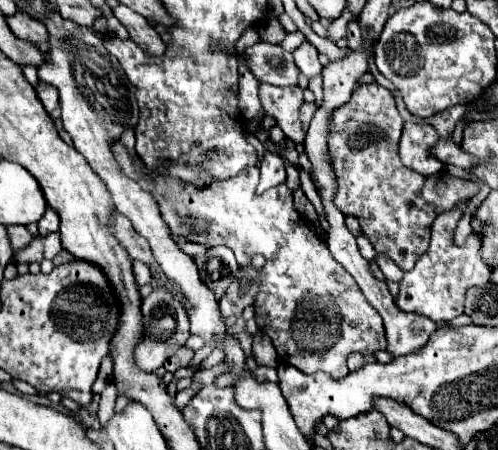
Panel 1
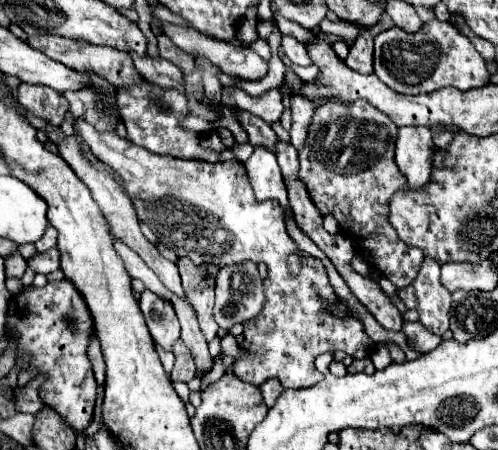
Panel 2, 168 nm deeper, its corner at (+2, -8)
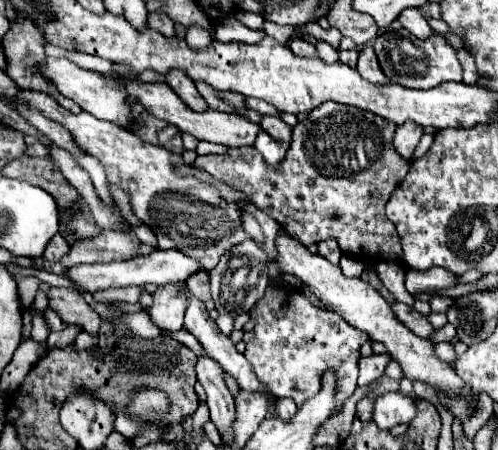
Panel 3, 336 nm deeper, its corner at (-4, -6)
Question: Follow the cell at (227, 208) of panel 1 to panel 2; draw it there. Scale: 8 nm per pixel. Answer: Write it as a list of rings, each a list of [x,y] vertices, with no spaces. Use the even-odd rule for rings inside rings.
[[[78,120],[74,124],[74,130],[84,138],[84,142],[90,146],[92,154],[98,160],[108,164],[112,170],[116,170],[122,176],[124,188],[138,212],[138,220],[152,228],[160,244],[174,250],[180,258],[188,256],[194,264],[212,262],[218,266],[228,266],[228,264],[240,264],[240,262],[252,260],[252,262],[264,262],[268,266],[268,278],[264,280],[264,292],[266,292],[270,306],[264,304],[262,312],[256,318],[244,322],[246,340],[242,342],[242,346],[254,352],[258,358],[250,366],[248,366],[248,358],[234,362],[234,372],[240,380],[258,386],[268,378],[278,378],[284,388],[308,388],[324,378],[314,366],[314,358],[318,354],[342,350],[352,358],[370,356],[370,352],[374,350],[374,344],[370,336],[366,334],[364,324],[356,318],[340,318],[332,314],[330,308],[334,308],[338,300],[328,280],[324,264],[318,258],[302,252],[296,246],[296,242],[288,236],[284,228],[284,210],[276,200],[256,202],[250,180],[248,180],[248,172],[242,162],[210,164],[210,162],[200,162],[200,160],[180,160],[172,156],[160,156],[160,154],[148,152],[128,142],[126,138],[120,138],[116,132],[98,132],[84,120]],[[294,254],[302,262],[300,274],[292,274],[288,268],[288,258]]]

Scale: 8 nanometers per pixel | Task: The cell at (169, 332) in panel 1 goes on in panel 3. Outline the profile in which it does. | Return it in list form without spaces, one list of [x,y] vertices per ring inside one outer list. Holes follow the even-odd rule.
[[[166,284],[166,286],[158,286],[158,290],[152,296],[154,296],[154,304],[148,310],[152,322],[162,330],[162,334],[180,330],[188,306],[186,294],[182,294],[178,286]]]

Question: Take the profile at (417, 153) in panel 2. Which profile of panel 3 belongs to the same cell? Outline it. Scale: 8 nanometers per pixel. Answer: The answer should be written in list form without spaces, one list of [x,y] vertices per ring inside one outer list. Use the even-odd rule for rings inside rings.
[[[404,122],[402,126],[396,128],[396,134],[394,134],[394,148],[398,150],[398,154],[406,160],[412,158],[414,154],[414,148],[418,146],[420,138],[422,138],[422,126],[414,124],[414,122]]]

